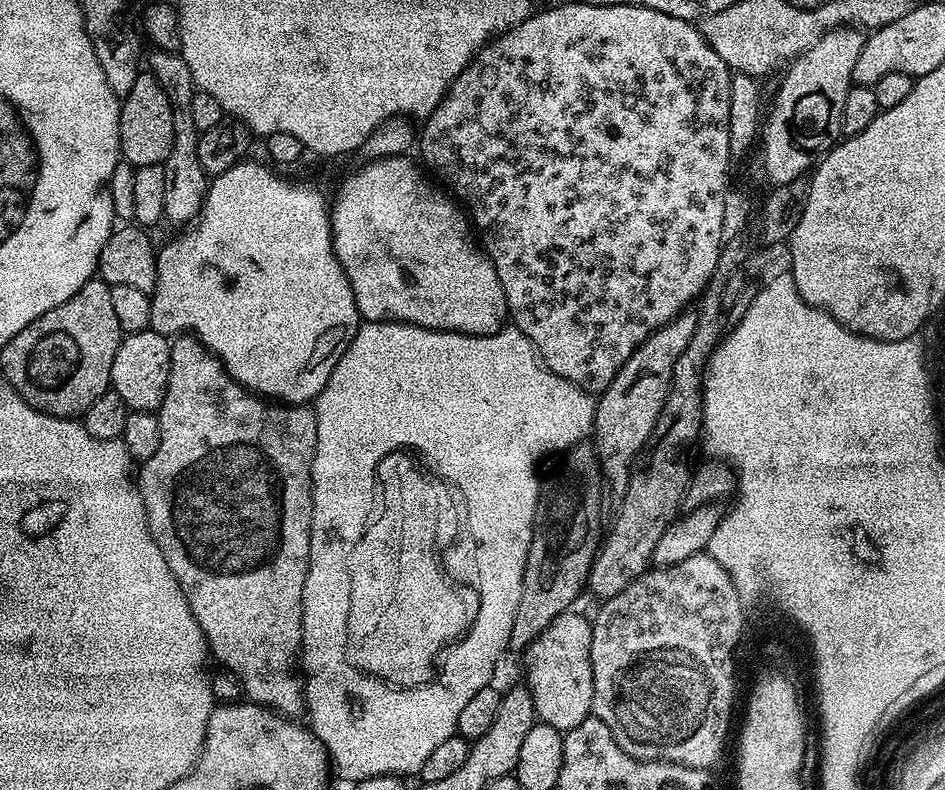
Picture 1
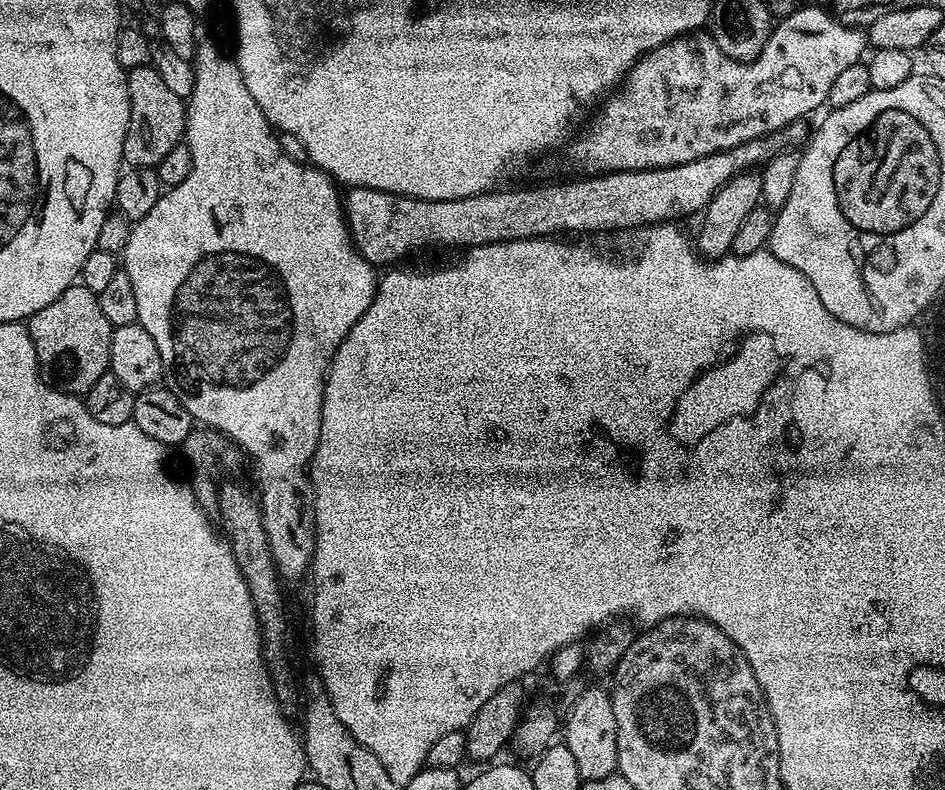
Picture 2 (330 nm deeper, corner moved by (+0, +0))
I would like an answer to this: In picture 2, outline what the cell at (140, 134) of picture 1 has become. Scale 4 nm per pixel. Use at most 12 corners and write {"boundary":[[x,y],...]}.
{"boundary":[[145,62],[127,69],[123,163],[155,168],[186,136],[186,104]]}

